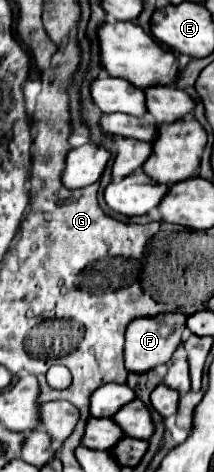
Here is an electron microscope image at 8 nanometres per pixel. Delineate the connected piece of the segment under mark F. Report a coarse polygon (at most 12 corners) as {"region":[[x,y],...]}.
{"region":[[186,314],[134,318],[124,360],[132,372],[166,364]]}

